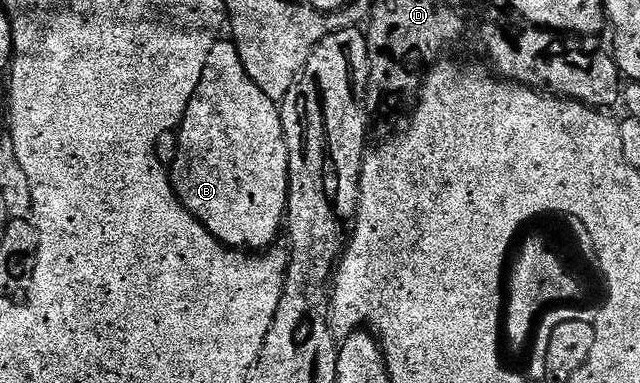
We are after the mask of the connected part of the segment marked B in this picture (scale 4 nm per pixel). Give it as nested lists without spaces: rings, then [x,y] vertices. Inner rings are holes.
[[[220,40],[213,52],[209,52],[201,84],[197,84],[197,92],[193,92],[193,100],[189,100],[189,108],[177,131],[179,147],[169,173],[171,187],[183,207],[224,246],[246,248],[251,252],[266,251],[274,243],[271,241],[281,234],[287,212],[287,141],[280,107],[265,96],[249,72],[245,72],[234,41]]]

